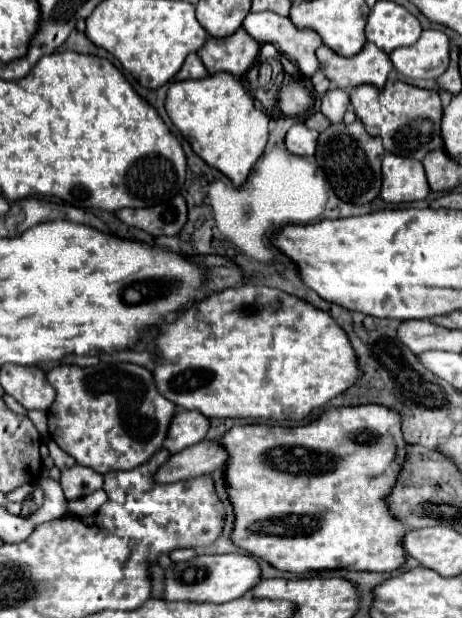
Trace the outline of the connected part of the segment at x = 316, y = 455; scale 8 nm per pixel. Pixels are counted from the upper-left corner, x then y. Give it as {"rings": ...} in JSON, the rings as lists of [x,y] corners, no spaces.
{"rings":[[[375,404],[329,408],[305,426],[233,426],[213,442],[223,446],[229,454],[225,480],[235,512],[231,540],[237,548],[269,562],[281,572],[297,576],[339,568],[355,572],[393,572],[403,566],[407,552],[401,546],[401,538],[407,530],[387,512],[383,502],[405,460],[405,442],[395,410]]]}

